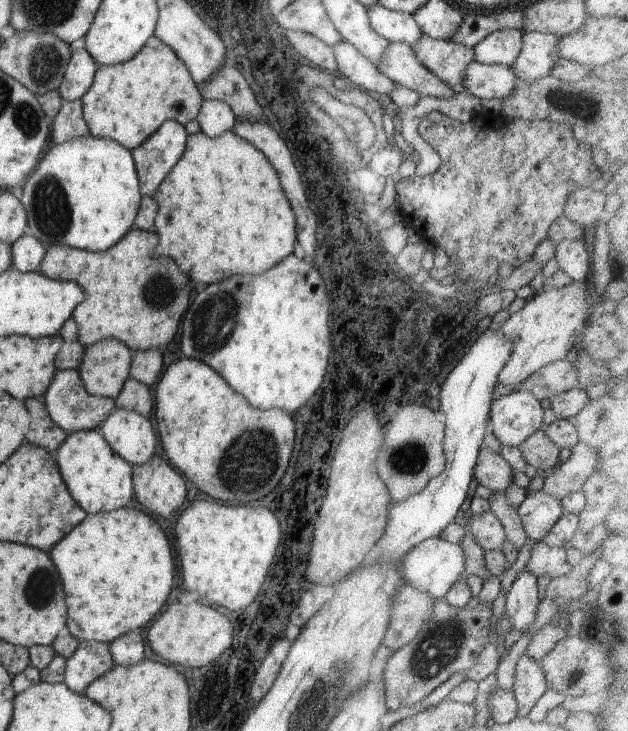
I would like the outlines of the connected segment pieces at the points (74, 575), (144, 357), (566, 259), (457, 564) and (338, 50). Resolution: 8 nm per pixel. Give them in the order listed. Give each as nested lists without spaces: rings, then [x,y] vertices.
[[[124,507],[110,512],[88,514],[82,524],[76,524],[64,540],[47,551],[56,564],[64,589],[68,609],[65,631],[76,640],[110,643],[118,636],[148,626],[166,604],[176,578],[176,562],[172,546],[154,518],[133,508]]]
[[[158,349],[134,351],[130,362],[129,378],[133,378],[146,386],[154,386],[164,372],[164,358]]]
[[[582,238],[558,240],[555,244],[555,259],[559,270],[565,272],[573,281],[589,280],[593,264]]]
[[[440,537],[423,540],[411,548],[401,559],[402,568],[404,568],[404,584],[410,584],[412,588],[422,590],[435,599],[445,597],[449,588],[452,588],[462,578],[464,568],[466,568],[462,546],[442,540]]]
[[[346,41],[338,42],[332,46],[332,54],[338,64],[335,75],[347,80],[350,86],[388,95],[396,90],[396,84],[384,76],[375,63],[364,58],[352,44]]]

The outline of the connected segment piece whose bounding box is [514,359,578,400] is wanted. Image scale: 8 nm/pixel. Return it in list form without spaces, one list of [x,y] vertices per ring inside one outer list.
[[[566,359],[542,366],[524,382],[514,386],[514,391],[530,392],[538,400],[551,399],[570,389],[578,389],[578,370]]]

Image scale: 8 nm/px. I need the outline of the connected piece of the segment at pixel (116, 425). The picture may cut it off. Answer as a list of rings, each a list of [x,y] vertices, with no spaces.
[[[116,407],[96,430],[110,448],[131,465],[146,464],[156,454],[156,430],[150,419],[139,412]]]

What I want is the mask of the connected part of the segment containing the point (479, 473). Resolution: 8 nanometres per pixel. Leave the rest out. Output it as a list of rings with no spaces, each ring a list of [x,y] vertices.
[[[479,449],[477,466],[474,466],[473,475],[479,485],[490,488],[493,492],[506,490],[513,482],[515,470],[500,456],[488,450]]]

